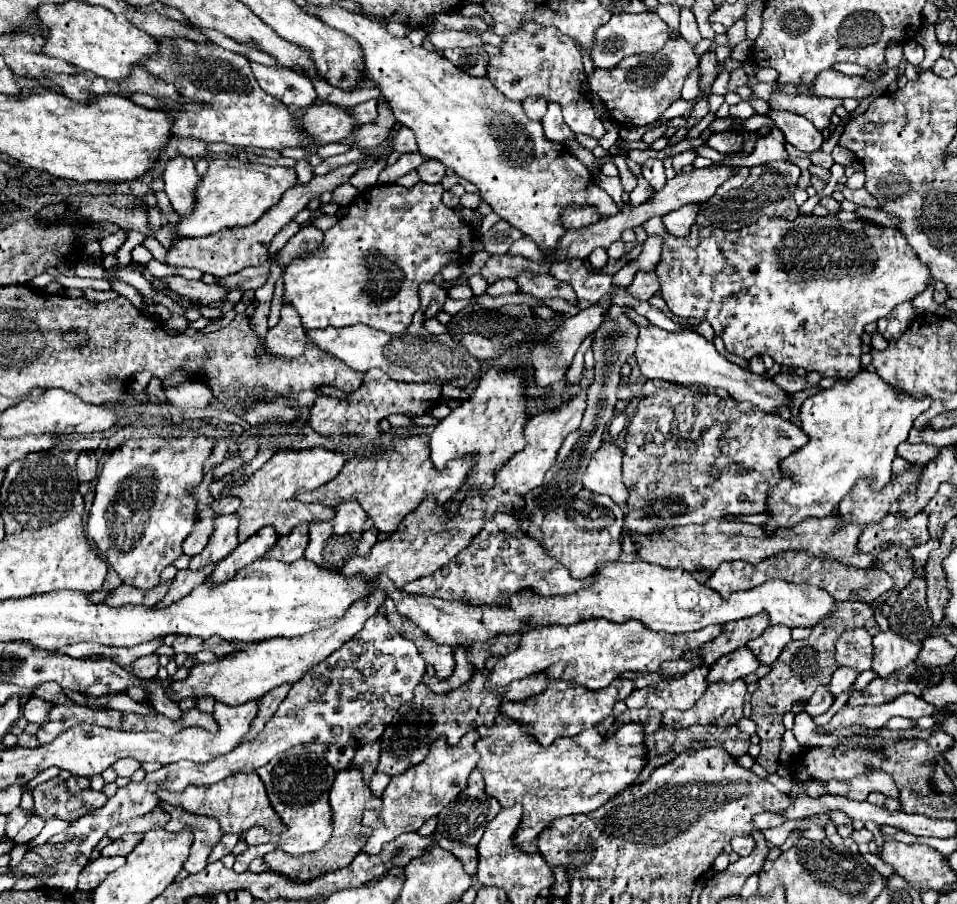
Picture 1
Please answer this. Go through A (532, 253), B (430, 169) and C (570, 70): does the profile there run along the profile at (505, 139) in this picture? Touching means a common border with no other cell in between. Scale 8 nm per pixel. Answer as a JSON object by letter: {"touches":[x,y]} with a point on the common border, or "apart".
{"A":{"touches":[535,243]},"B":{"touches":[437,160]},"C":{"touches":[500,91]}}

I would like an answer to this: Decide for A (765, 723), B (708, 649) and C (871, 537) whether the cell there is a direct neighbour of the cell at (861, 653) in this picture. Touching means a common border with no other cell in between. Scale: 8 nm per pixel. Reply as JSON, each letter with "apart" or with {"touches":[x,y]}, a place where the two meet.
{"A":{"touches":[841,634]},"B":"apart","C":"apart"}

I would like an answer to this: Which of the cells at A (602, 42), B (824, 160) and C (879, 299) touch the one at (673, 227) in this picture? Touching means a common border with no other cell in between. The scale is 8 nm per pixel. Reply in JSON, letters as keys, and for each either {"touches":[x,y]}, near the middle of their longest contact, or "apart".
{"A":"apart","B":"apart","C":{"touches":[670,233]}}

